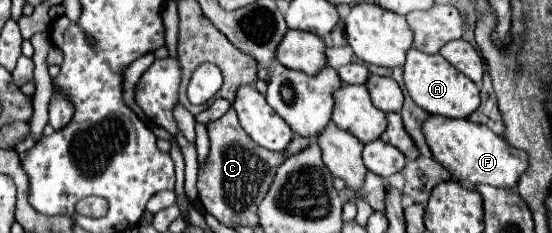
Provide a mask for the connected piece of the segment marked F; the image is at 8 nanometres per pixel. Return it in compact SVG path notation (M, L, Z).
M428 116L422 122L422 134L436 162L440 162L456 180L468 180L472 186L490 184L498 188L516 188L520 174L528 166L528 158L522 150L506 144L502 136L496 136L484 124L474 124L470 120Z

